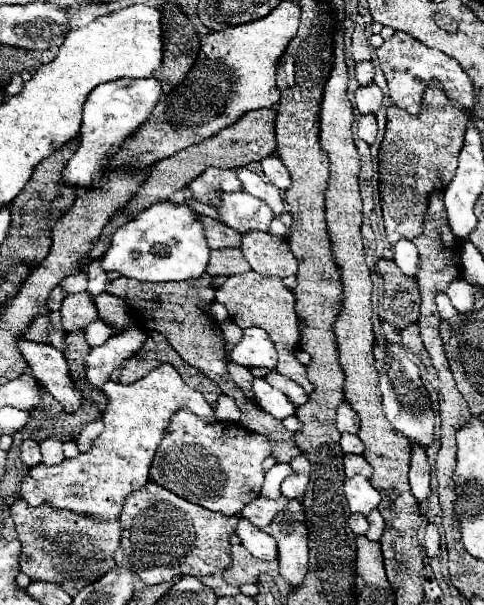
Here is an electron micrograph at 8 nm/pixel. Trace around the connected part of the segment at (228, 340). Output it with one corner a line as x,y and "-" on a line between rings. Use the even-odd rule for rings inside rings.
229,319
229,321
225,321
225,323
221,325
221,331
223,333
223,337
225,337
227,359
230,361
231,349
233,349
233,347
239,342
243,331
241,331
241,328
237,327
237,325
235,325
231,319

